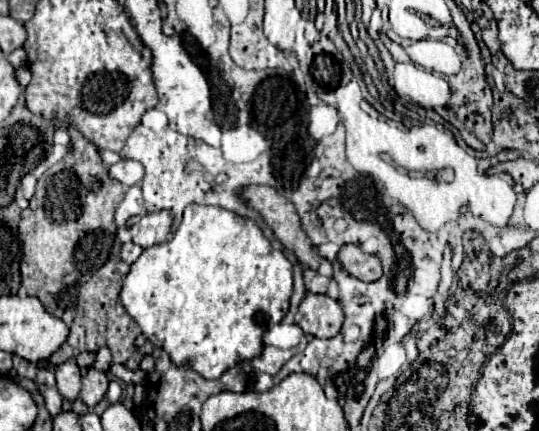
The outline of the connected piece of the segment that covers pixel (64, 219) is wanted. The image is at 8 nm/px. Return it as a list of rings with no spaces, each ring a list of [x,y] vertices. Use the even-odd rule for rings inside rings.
[[[68,128],[74,148],[62,158],[62,162],[50,166],[38,180],[36,192],[30,198],[30,206],[22,210],[20,216],[20,240],[22,240],[22,286],[28,296],[36,296],[44,308],[60,318],[70,334],[66,342],[50,356],[54,366],[64,364],[66,360],[78,356],[80,352],[96,352],[102,346],[108,346],[114,362],[124,364],[134,354],[134,340],[140,336],[136,322],[124,312],[124,306],[118,300],[122,280],[128,274],[128,264],[120,260],[120,240],[116,236],[114,210],[124,200],[124,186],[118,180],[108,178],[108,166],[98,156],[98,148],[86,140],[76,128]]]

